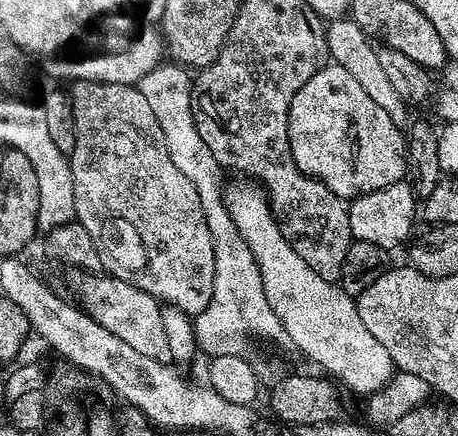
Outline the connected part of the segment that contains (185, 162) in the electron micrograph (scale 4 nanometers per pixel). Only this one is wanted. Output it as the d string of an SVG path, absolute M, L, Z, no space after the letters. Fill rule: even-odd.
M169 62L158 66L149 74L145 74L145 78L141 78L137 86L141 90L141 94L145 94L153 115L157 117L157 122L161 125L161 130L165 134L165 146L169 146L169 154L173 158L174 165L177 166L177 170L181 170L181 174L185 174L185 178L189 178L189 182L193 182L193 190L197 190L197 198L201 198L201 210L205 210L209 234L213 238L213 250L215 252L218 250L219 240L239 240L241 234L223 201L224 169L219 167L217 158L213 158L213 150L209 150L209 146L205 146L205 138L201 138L201 134L197 134L192 96L192 73L178 62ZM162 76L167 76L167 92L163 89L162 82L159 81ZM170 108L183 108L183 112L167 113Z

